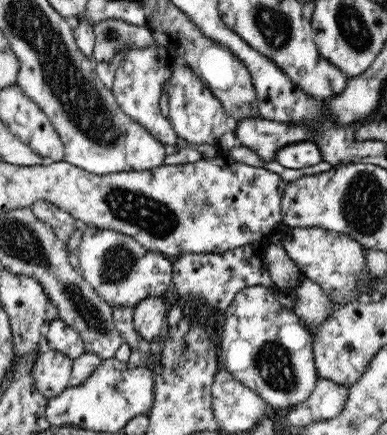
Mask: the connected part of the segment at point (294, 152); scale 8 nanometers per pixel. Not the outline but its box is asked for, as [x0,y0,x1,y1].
[274,140,322,169]

